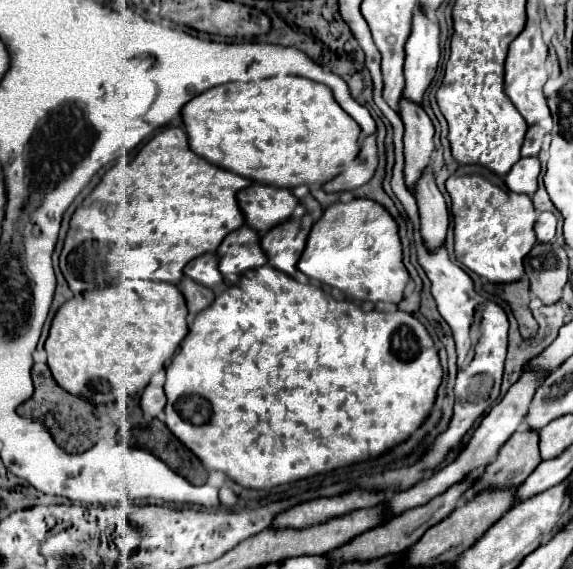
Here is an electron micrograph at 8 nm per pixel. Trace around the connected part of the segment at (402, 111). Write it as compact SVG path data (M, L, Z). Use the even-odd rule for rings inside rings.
M407 98L399 100L399 116L405 124L405 182L409 190L413 190L417 178L431 160L433 124L421 106Z

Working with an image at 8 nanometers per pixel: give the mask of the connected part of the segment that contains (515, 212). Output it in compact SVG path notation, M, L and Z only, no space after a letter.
M459 166L445 186L453 202L457 262L495 284L519 280L523 276L523 258L537 244L533 232L537 216L531 198L511 192L501 176L483 166Z

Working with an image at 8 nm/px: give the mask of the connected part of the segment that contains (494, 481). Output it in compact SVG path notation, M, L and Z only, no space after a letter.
M519 430L501 446L497 460L483 470L483 474L477 478L477 484L481 488L519 486L539 462L539 430Z

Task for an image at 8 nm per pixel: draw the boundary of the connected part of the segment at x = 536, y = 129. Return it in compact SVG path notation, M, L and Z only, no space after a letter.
M529 126L521 148L521 156L536 157L539 154L539 150L541 150L543 136L545 136L545 130L541 126Z

